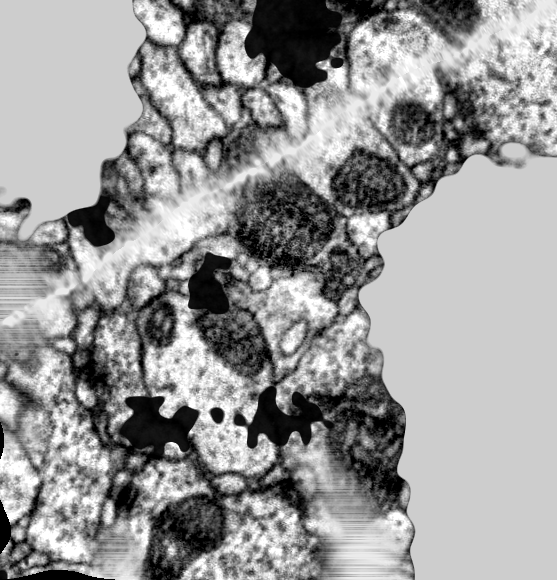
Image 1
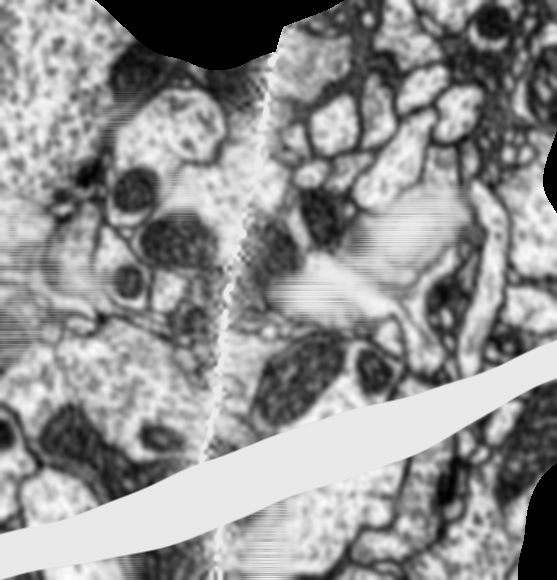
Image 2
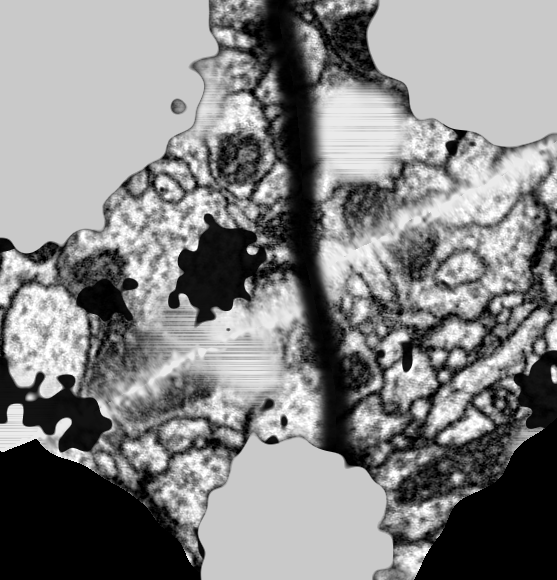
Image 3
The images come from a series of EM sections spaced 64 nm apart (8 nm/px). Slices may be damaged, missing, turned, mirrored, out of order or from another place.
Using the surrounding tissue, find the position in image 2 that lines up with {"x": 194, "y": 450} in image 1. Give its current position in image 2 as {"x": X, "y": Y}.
{"x": 344, "y": 556}

